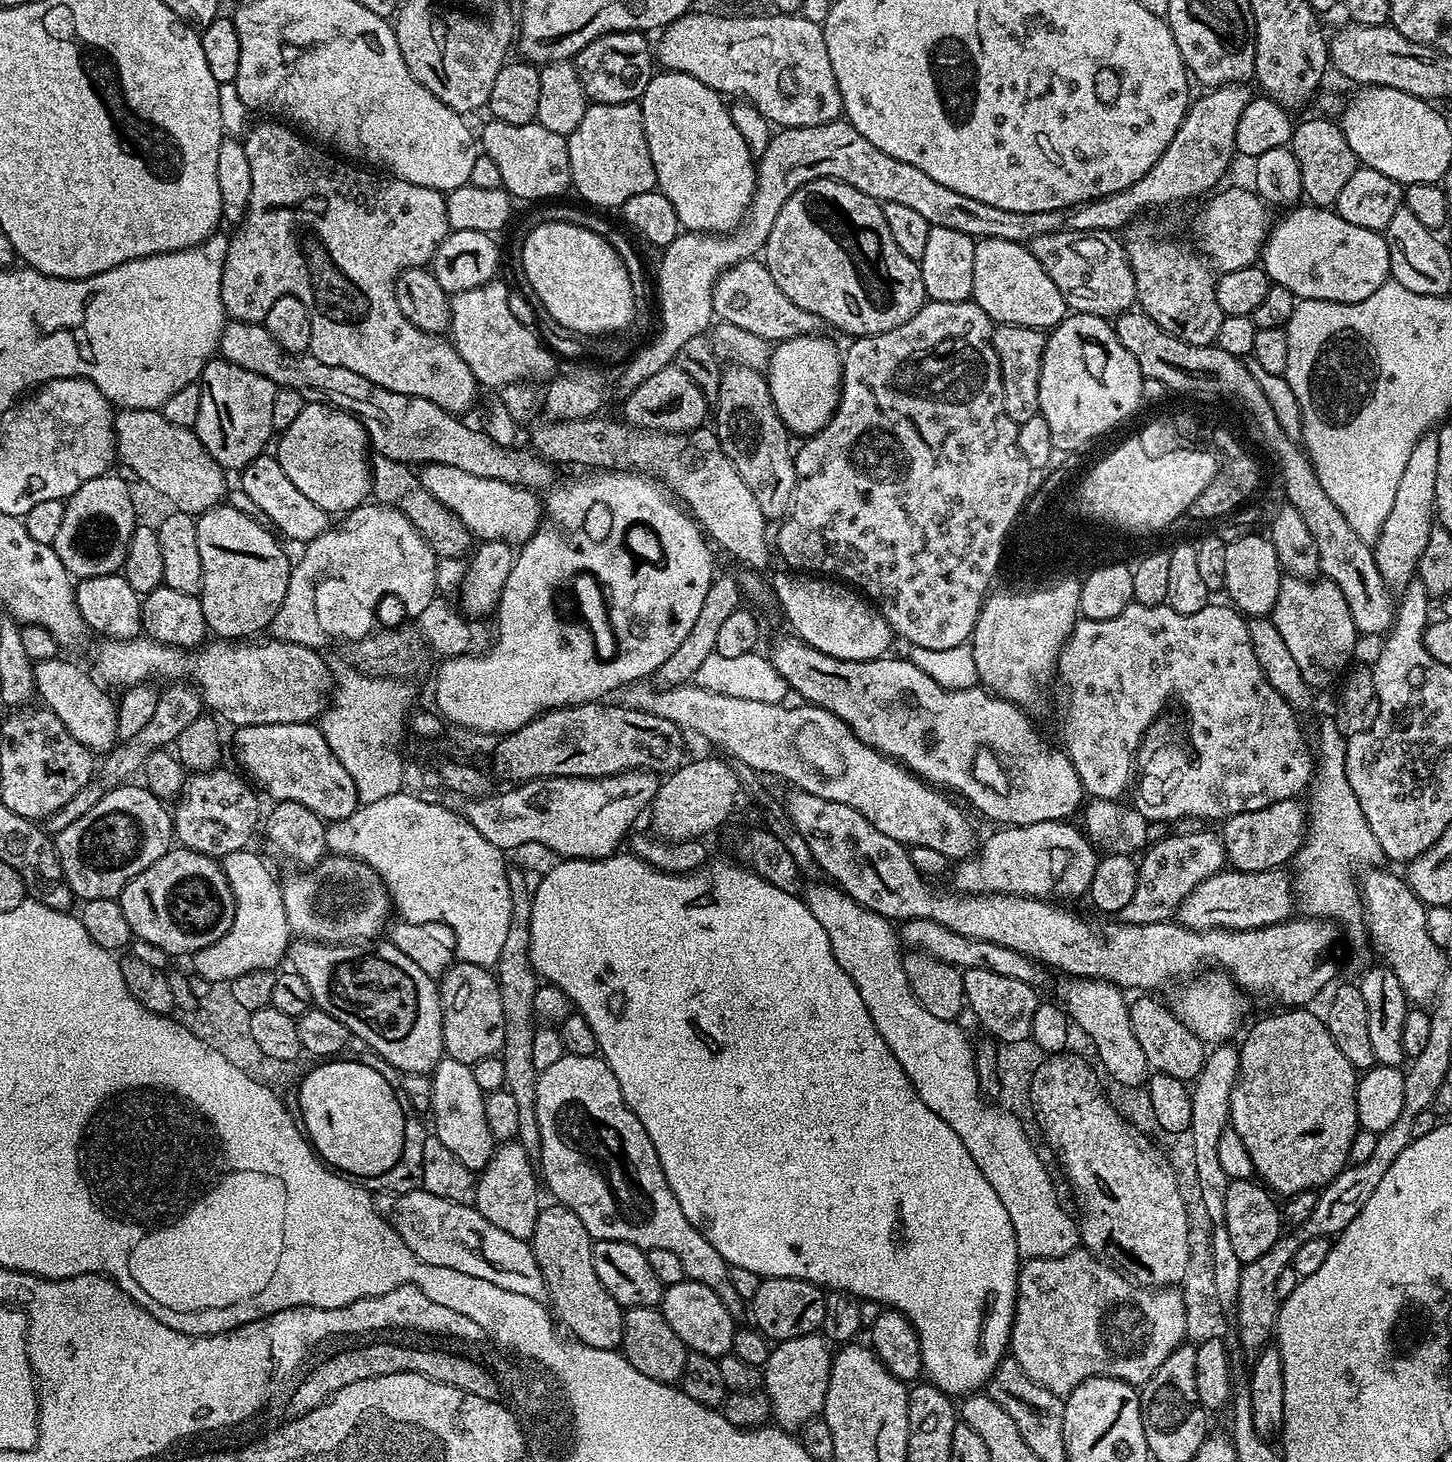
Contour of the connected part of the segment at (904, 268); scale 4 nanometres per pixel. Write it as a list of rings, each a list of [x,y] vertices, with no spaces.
[[[815,180],[803,184],[786,198],[782,210],[778,210],[778,218],[774,218],[774,230],[770,230],[770,238],[764,244],[762,259],[774,282],[778,282],[778,290],[794,306],[818,314],[825,325],[833,324],[848,338],[894,330],[902,322],[910,322],[926,303],[919,263],[898,250],[890,226],[886,226],[883,207],[874,198],[862,194],[862,190],[854,190],[854,186],[840,180]]]

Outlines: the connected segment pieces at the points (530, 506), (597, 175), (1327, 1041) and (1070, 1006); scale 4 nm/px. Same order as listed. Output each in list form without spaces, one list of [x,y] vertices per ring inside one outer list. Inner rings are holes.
[[[425,464],[418,472],[422,486],[463,522],[477,541],[504,540],[513,546],[523,546],[536,533],[542,519],[542,500],[535,491],[507,484],[494,478],[478,478],[466,474],[458,466]]]
[[[589,103],[581,122],[566,139],[570,150],[572,188],[585,200],[581,200],[585,205],[596,210],[618,210],[626,198],[656,188],[654,162],[650,162],[639,103]]]
[[[1296,1006],[1291,1010],[1280,1011],[1284,1012],[1276,1012],[1273,1016],[1268,1016],[1265,1020],[1258,1021],[1249,1030],[1244,1044],[1241,1043],[1239,1045],[1240,1073],[1236,1075],[1236,1084],[1232,1088],[1232,1097],[1230,1098],[1230,1127],[1238,1134],[1242,1146],[1246,1146],[1246,1154],[1250,1154],[1250,1162],[1255,1175],[1273,1193],[1279,1194],[1281,1192],[1281,1197],[1287,1198],[1295,1192],[1311,1192],[1323,1189],[1324,1185],[1330,1183],[1339,1172],[1343,1172],[1345,1168],[1349,1167],[1350,1142],[1354,1142],[1354,1134],[1358,1131],[1358,1114],[1356,1113],[1358,1072],[1350,1062],[1346,1062],[1342,1050],[1338,1050],[1338,1046],[1334,1046],[1334,1038],[1330,1038],[1330,1030],[1321,1017],[1319,1020],[1314,1013],[1308,1012],[1312,1010],[1304,1006]]]
[[[1076,978],[1064,992],[1063,1007],[1071,1023],[1076,1024],[1092,1039],[1104,1068],[1124,1088],[1136,1088],[1145,1083],[1150,1075],[1146,1054],[1134,1038],[1134,1026],[1130,1026],[1128,1013],[1129,1001],[1124,1000],[1125,993],[1117,985],[1095,978]],[[1124,995],[1124,996],[1123,996]]]

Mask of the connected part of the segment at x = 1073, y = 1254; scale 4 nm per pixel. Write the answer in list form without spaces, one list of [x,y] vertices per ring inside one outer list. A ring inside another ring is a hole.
[[[1073,1250],[1065,1256],[1045,1256],[1042,1260],[1024,1260],[1016,1278],[1011,1359],[1016,1360],[1034,1382],[1061,1398],[1068,1397],[1091,1376],[1118,1378],[1133,1386],[1143,1386],[1154,1370],[1185,1343],[1186,1334],[1183,1291],[1172,1286],[1141,1286],[1087,1250]]]

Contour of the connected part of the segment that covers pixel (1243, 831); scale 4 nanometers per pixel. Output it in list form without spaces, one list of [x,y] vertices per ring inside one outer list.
[[[1299,799],[1274,802],[1262,810],[1234,814],[1223,821],[1222,839],[1227,863],[1237,872],[1270,870],[1288,863],[1300,851],[1306,831],[1306,808]]]

